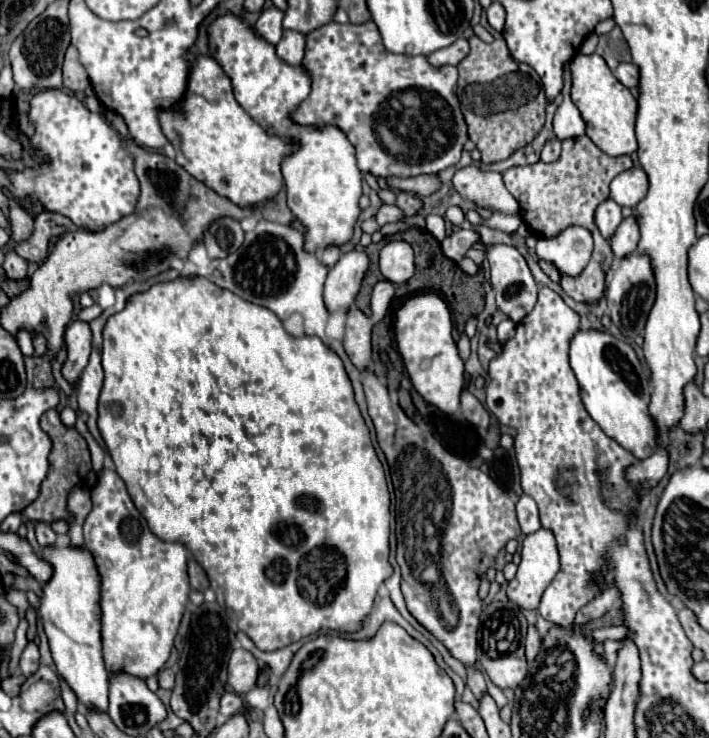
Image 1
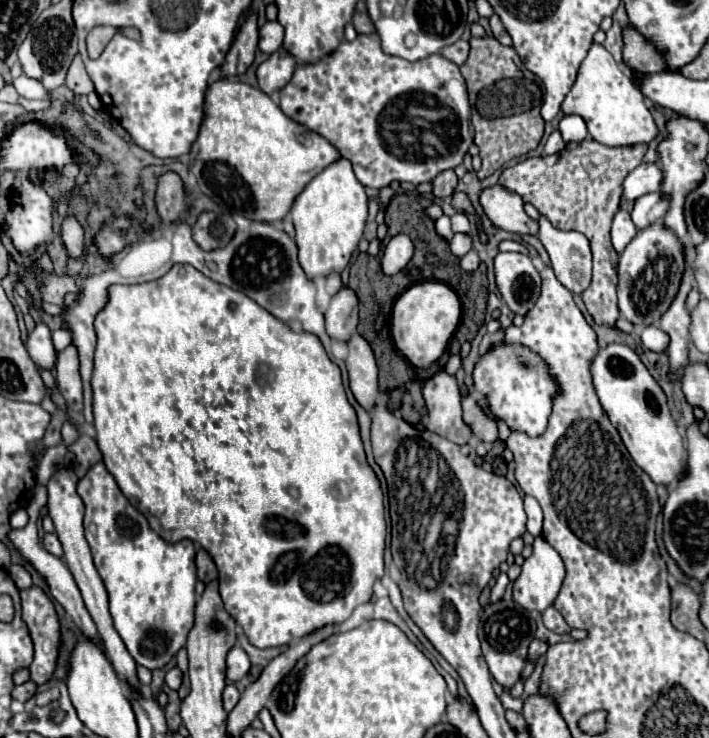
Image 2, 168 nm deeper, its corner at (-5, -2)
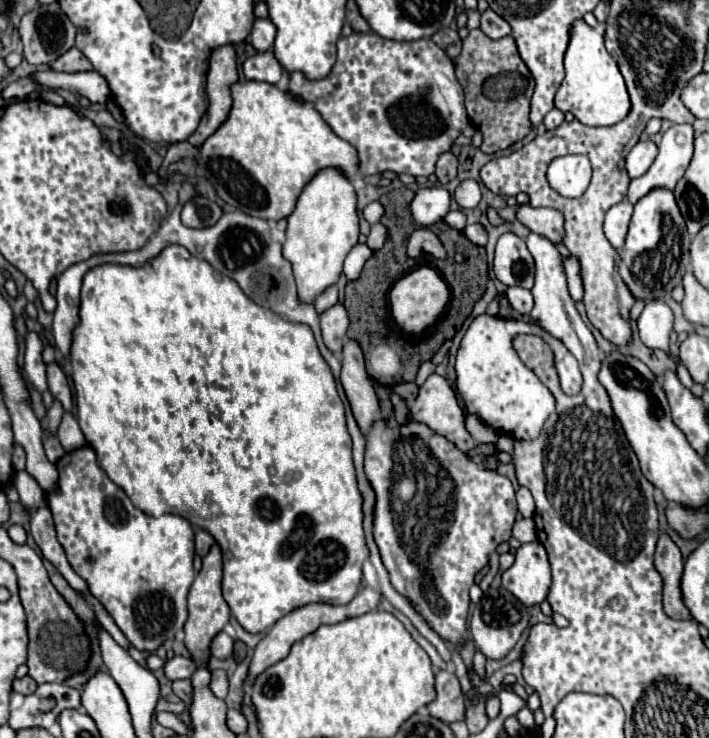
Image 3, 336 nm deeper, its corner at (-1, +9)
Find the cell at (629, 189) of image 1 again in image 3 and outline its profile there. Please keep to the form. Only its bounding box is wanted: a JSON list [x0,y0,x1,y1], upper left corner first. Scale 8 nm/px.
[626,138,658,178]

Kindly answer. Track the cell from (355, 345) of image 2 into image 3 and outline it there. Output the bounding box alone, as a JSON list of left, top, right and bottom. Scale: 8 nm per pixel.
[340,340,380,436]

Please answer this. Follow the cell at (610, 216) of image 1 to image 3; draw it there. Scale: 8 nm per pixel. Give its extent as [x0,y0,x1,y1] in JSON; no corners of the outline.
[604,200,632,248]

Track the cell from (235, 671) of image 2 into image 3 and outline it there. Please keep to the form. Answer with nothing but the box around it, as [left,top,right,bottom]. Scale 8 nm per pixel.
[210,632,234,660]

